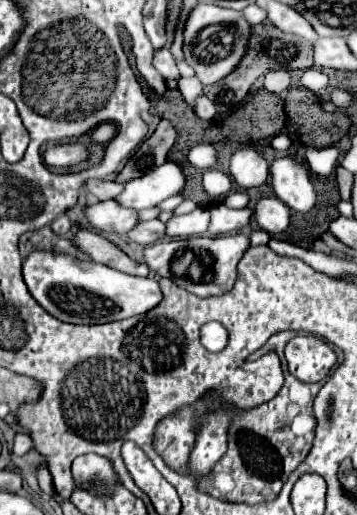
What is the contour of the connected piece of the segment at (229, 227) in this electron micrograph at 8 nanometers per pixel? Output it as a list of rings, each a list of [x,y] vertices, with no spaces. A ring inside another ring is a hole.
[[[223,203],[211,207],[211,221],[209,221],[209,235],[227,235],[235,233],[249,225],[251,209],[229,209]]]

